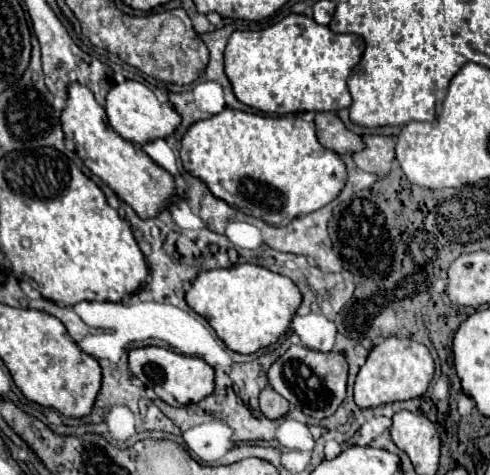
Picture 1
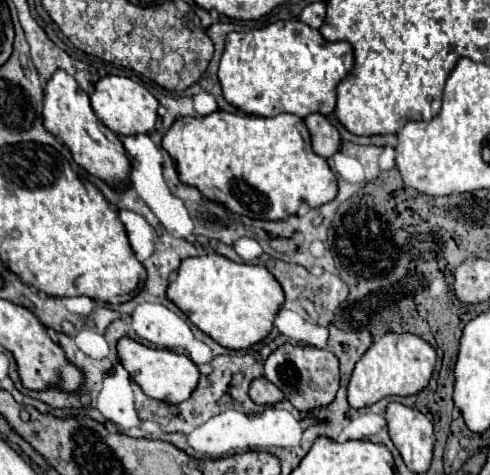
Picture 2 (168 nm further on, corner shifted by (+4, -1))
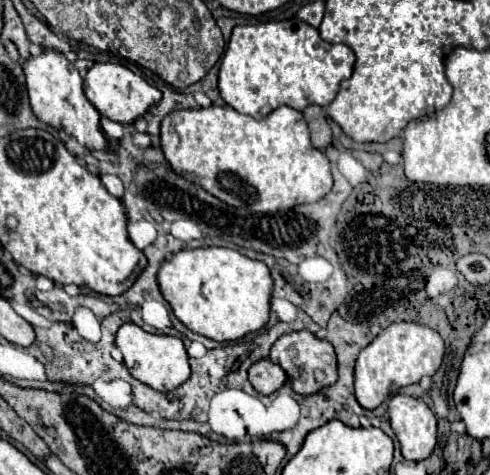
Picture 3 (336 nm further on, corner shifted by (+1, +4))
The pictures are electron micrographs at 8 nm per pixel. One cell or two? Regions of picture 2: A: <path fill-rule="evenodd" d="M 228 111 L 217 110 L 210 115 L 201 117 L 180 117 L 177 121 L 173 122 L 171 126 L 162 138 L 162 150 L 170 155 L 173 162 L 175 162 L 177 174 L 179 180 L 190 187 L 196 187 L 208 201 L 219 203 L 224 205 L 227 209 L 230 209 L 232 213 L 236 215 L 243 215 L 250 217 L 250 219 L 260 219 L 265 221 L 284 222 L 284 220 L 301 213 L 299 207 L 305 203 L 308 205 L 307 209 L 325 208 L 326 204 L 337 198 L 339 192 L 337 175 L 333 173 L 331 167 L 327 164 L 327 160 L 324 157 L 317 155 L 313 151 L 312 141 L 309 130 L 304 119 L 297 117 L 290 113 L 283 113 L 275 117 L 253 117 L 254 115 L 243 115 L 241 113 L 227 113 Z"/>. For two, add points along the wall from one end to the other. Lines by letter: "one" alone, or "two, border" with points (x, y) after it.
A: one

